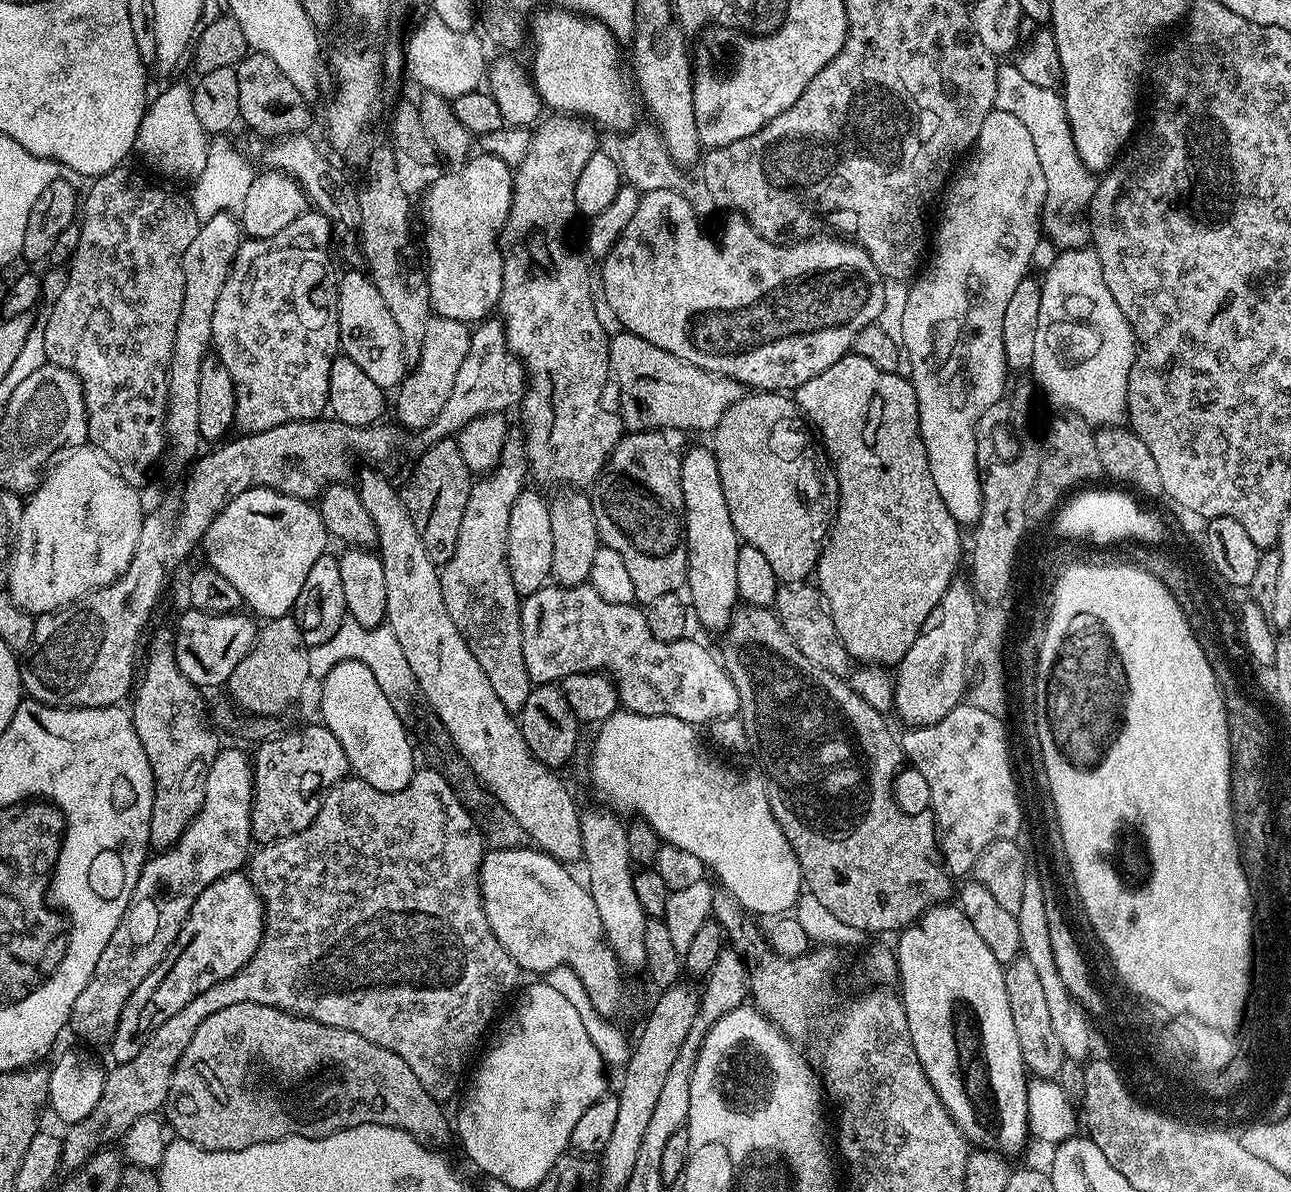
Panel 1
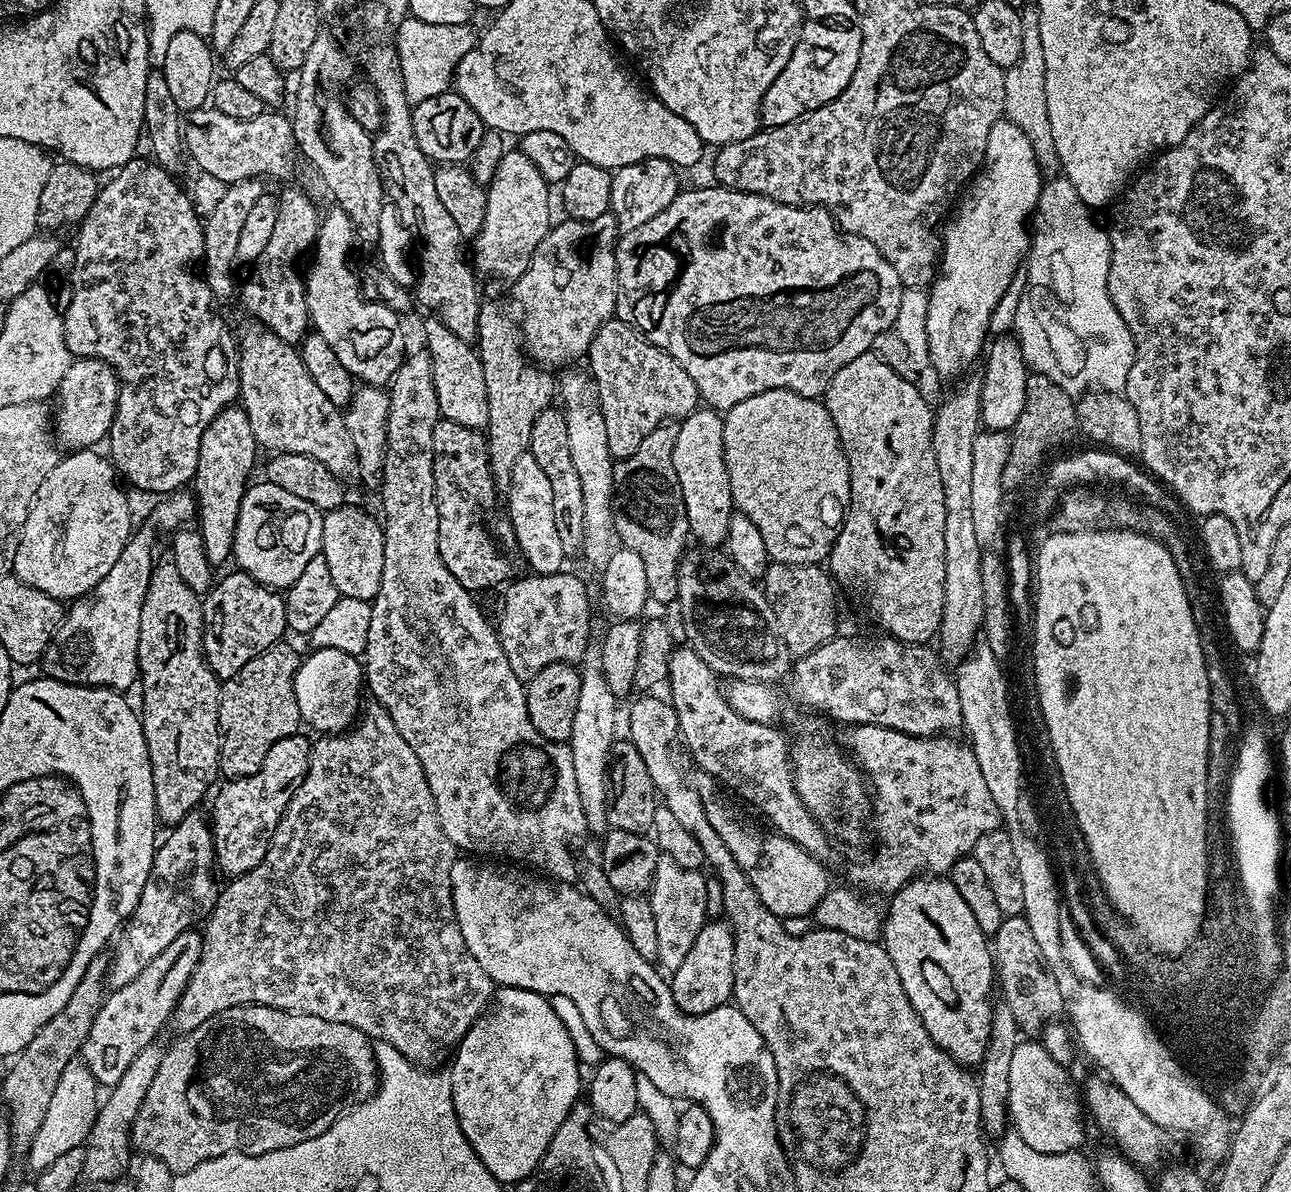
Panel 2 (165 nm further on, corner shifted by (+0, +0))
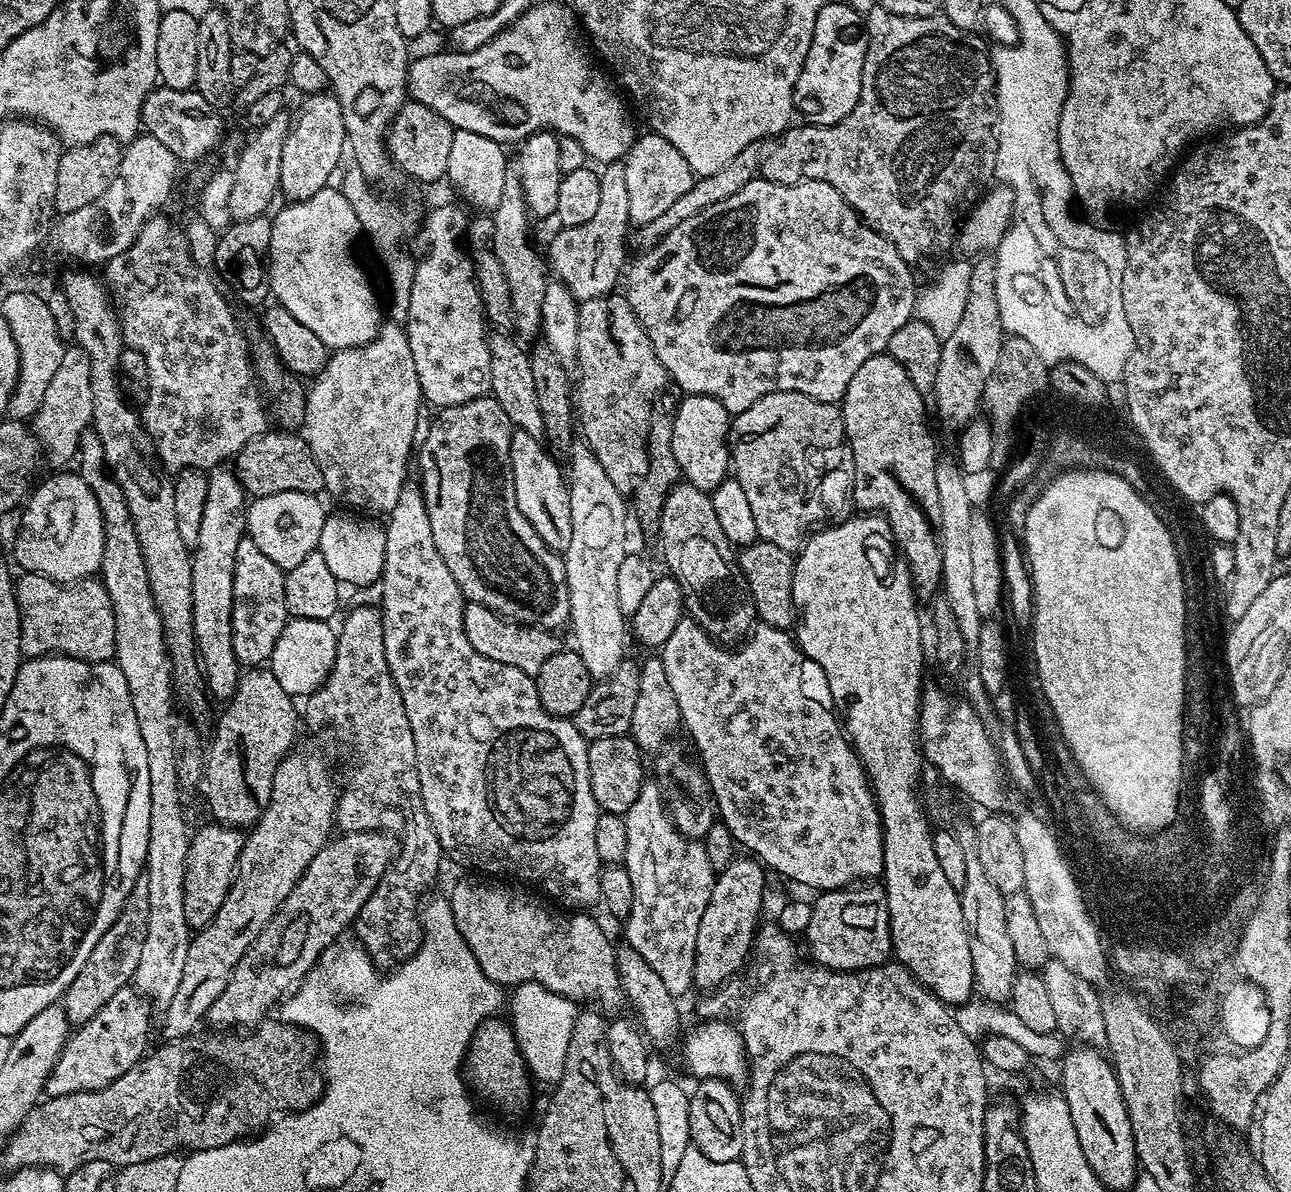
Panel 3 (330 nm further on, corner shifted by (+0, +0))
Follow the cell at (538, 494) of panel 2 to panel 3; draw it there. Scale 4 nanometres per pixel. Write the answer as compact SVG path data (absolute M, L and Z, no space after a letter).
M513 431L510 438L510 470L514 474L514 498L522 518L534 526L538 538L550 546L550 550L563 554L570 546L570 494L565 473L552 461L553 453L535 436Z

